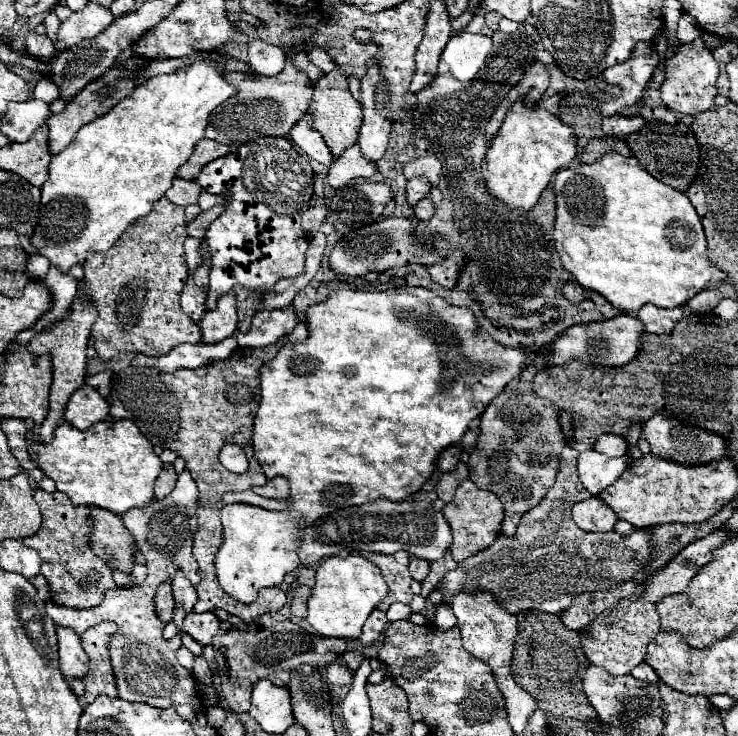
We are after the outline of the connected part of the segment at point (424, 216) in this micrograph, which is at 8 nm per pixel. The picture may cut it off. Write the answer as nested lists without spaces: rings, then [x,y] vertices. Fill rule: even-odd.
[[[425,197],[425,201],[421,201],[413,207],[413,217],[415,217],[415,221],[427,221],[427,219],[431,219],[433,211],[435,211],[435,207],[433,207],[431,199]]]

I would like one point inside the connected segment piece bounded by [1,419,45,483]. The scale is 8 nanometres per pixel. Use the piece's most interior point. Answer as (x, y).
(16, 430)

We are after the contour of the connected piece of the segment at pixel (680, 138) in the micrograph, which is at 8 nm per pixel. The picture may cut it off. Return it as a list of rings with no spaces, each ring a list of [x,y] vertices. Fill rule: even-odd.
[[[663,63],[655,69],[649,87],[645,89],[645,93],[641,95],[641,99],[645,101],[641,109],[637,107],[629,107],[623,109],[623,115],[635,115],[641,113],[645,119],[645,127],[639,133],[633,133],[627,137],[627,145],[631,147],[633,155],[637,157],[637,161],[659,181],[667,183],[673,189],[679,191],[687,191],[687,187],[697,179],[697,167],[699,167],[699,143],[697,137],[693,135],[693,131],[685,125],[685,123],[677,123],[677,113],[673,113],[671,109],[665,107],[665,103],[659,97],[659,87],[663,83]]]

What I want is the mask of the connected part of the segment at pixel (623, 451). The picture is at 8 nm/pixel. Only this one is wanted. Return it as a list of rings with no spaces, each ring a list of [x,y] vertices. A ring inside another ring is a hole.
[[[601,435],[595,441],[593,449],[597,453],[607,455],[607,457],[623,457],[623,455],[627,455],[627,443],[625,443],[625,439],[621,435]]]

